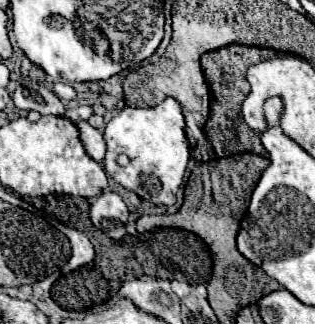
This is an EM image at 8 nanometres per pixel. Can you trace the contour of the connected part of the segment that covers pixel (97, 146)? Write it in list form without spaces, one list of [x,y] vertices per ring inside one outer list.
[[[79,123],[77,129],[81,131],[81,141],[85,145],[85,151],[91,159],[95,159],[97,163],[103,161],[105,157],[105,141],[103,135],[99,131],[95,131],[89,123]]]

